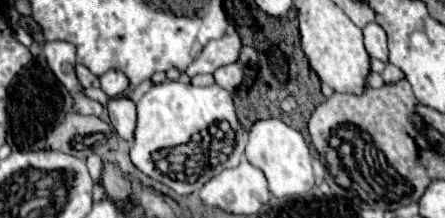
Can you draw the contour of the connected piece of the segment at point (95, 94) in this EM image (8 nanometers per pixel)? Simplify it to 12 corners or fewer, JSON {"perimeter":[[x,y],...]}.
{"perimeter":[[102,90],[84,94],[106,106],[118,136],[132,142],[136,104],[128,96],[108,98]]}

